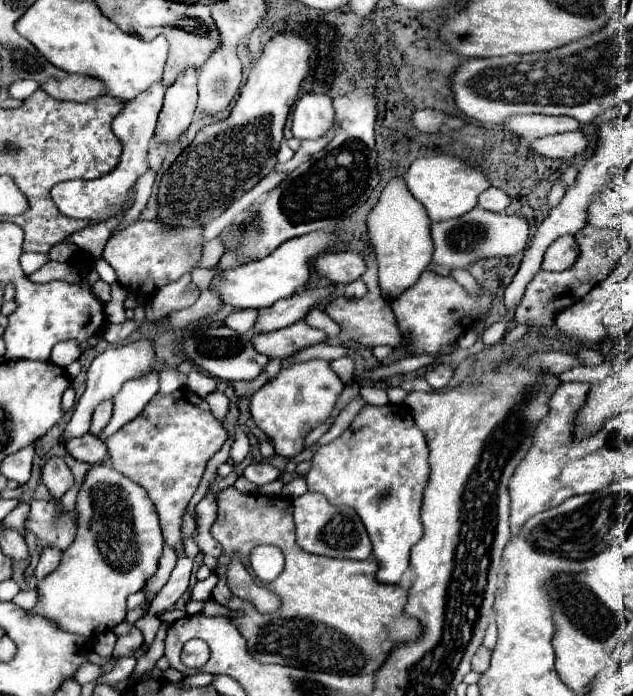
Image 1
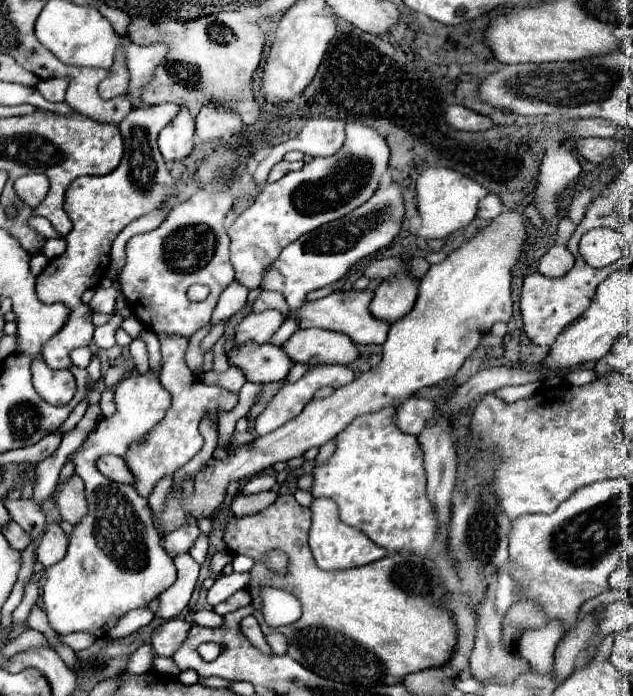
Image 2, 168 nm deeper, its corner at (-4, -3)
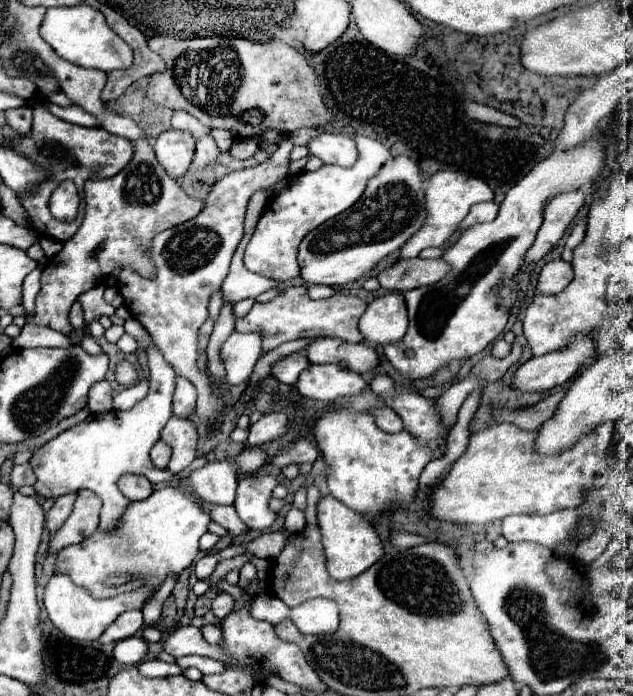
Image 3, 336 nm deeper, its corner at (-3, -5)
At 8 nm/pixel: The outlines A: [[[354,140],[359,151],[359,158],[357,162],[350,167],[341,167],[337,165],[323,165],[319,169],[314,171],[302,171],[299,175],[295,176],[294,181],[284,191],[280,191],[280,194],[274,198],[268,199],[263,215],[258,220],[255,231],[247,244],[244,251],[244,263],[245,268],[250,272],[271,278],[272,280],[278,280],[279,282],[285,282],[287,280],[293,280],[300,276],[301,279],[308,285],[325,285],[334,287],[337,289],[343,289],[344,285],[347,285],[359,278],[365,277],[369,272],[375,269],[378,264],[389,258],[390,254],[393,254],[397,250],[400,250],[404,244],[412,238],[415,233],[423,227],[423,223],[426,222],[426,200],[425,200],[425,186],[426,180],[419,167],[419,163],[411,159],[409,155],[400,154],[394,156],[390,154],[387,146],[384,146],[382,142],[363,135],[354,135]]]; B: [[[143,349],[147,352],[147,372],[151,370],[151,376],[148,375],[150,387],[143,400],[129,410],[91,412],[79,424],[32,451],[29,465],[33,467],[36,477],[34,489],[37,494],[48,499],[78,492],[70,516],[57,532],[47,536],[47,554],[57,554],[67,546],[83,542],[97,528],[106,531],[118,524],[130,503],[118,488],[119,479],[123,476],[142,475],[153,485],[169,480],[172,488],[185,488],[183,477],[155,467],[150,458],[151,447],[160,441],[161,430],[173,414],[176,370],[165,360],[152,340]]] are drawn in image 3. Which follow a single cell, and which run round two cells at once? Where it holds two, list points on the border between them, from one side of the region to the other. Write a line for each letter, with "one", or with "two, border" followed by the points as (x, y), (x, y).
A: two, border (392, 157), (368, 180), (356, 201), (323, 221), (300, 242), (297, 252), (300, 275)
B: two, border (77, 491), (82, 488), (89, 489), (101, 502), (98, 527)

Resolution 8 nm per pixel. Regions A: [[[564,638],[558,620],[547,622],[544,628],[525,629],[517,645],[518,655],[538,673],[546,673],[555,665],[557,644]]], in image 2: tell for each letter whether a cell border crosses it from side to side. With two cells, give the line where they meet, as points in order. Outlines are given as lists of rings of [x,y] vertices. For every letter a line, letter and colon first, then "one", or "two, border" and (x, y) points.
A: one

